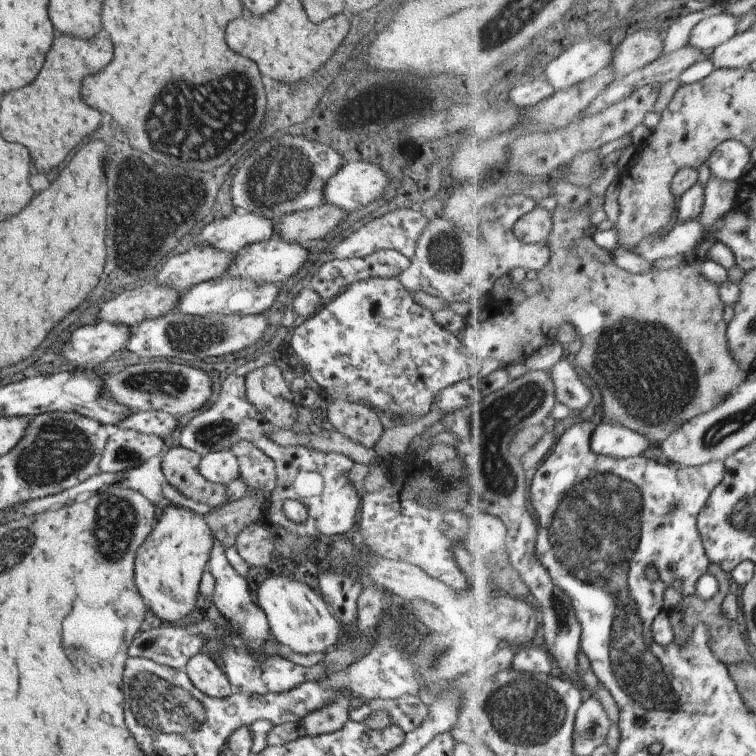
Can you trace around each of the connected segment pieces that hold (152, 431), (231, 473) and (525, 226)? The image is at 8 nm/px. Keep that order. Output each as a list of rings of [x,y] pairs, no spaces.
[[[162,410],[135,411],[130,413],[122,422],[118,422],[114,429],[138,431],[159,437],[168,436],[178,426],[177,417]]]
[[[231,449],[208,452],[199,459],[198,469],[206,480],[224,486],[239,476],[239,462]]]
[[[538,206],[526,214],[514,228],[516,235],[526,243],[548,241],[554,232],[554,211]]]

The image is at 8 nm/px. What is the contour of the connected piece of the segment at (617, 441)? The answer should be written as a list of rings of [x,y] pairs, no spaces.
[[[599,418],[593,437],[593,450],[597,454],[628,459],[643,456],[650,448],[652,442],[644,434]]]

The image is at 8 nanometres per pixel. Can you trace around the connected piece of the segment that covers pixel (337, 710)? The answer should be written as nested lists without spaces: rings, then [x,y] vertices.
[[[338,692],[332,704],[326,704],[324,708],[306,714],[299,721],[304,726],[305,736],[318,736],[343,728],[349,720],[350,699],[348,692]]]

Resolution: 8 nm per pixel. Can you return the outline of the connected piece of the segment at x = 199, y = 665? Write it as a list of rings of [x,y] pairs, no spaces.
[[[206,652],[192,656],[184,671],[192,684],[203,694],[218,699],[232,695],[232,686],[224,672]]]

